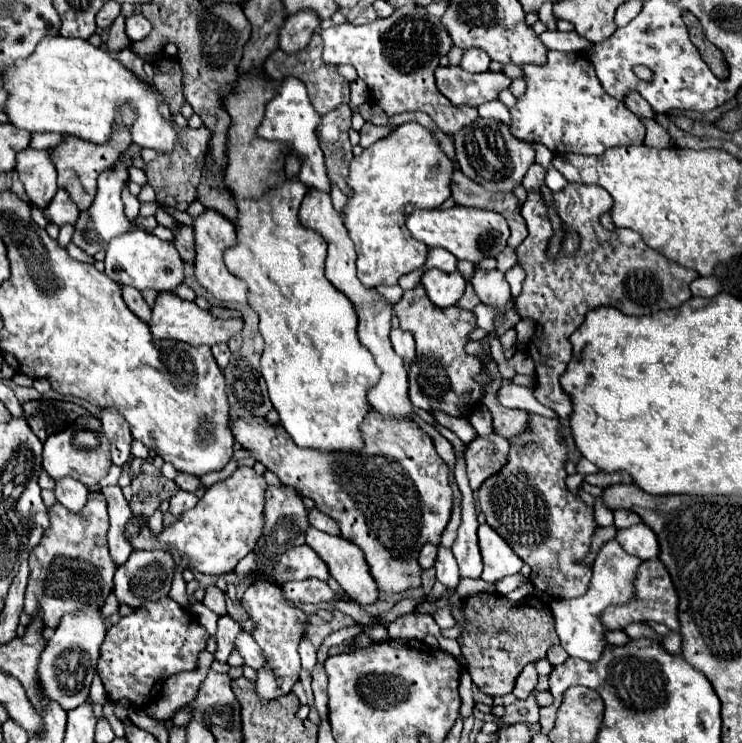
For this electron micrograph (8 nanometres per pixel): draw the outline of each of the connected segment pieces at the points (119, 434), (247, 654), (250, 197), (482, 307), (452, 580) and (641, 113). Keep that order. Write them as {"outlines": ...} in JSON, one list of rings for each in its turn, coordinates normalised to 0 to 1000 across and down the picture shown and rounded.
{"outlines":[[[[136,550],[136,569],[139,580],[150,596],[150,615],[155,626],[168,626],[168,620],[177,612],[177,580],[174,569],[163,561],[160,553],[155,550]]],[[[327,849],[327,852],[319,857],[317,868],[322,871],[322,876],[325,876],[327,887],[330,887],[330,895],[336,895],[336,898],[341,898],[341,900],[352,900],[352,898],[360,892],[357,884],[354,884],[352,871],[344,865],[341,857],[336,857],[336,852]]],[[[354,90],[349,93],[341,93],[336,96],[336,101],[322,101],[319,109],[314,109],[314,114],[309,114],[309,125],[301,131],[301,144],[303,149],[311,155],[311,174],[306,179],[306,201],[303,201],[303,209],[306,209],[306,222],[303,222],[303,230],[301,230],[301,241],[303,241],[303,249],[309,252],[314,268],[319,271],[319,327],[309,335],[303,335],[303,357],[306,362],[325,373],[330,381],[333,381],[333,389],[336,389],[336,410],[349,421],[349,445],[357,456],[357,467],[354,467],[354,475],[352,475],[352,502],[357,507],[357,515],[360,515],[360,524],[363,524],[363,534],[365,534],[365,542],[368,548],[376,553],[376,561],[379,561],[379,572],[384,575],[384,580],[392,585],[392,591],[403,599],[403,602],[427,602],[427,604],[443,604],[443,607],[484,607],[487,604],[487,580],[484,580],[484,572],[489,567],[489,561],[495,559],[495,524],[503,521],[508,515],[508,510],[513,507],[513,499],[511,494],[505,491],[505,483],[503,478],[487,464],[487,459],[481,456],[481,424],[478,424],[478,413],[476,408],[460,394],[454,392],[443,376],[438,373],[435,367],[435,354],[438,354],[438,343],[441,343],[441,327],[438,322],[427,314],[427,311],[416,311],[411,308],[406,300],[403,300],[403,276],[408,271],[408,265],[414,262],[414,252],[400,241],[387,241],[384,233],[381,233],[381,222],[384,222],[384,209],[389,206],[389,198],[384,198],[384,192],[376,192],[376,190],[357,190],[346,182],[346,171],[352,168],[354,163],[354,155],[357,155],[357,144],[360,139],[371,131],[373,125],[373,117],[376,112],[368,109]]],[[[646,408],[640,416],[637,416],[637,421],[640,421],[640,427],[643,427],[643,440],[648,440],[648,443],[654,443],[659,451],[664,448],[664,443],[667,443],[667,424],[673,421],[670,416],[659,416],[659,410],[654,410],[654,408]]],[[[592,734],[592,744],[589,744],[589,752],[586,752],[586,766],[589,766],[589,779],[600,790],[613,790],[619,785],[619,769],[616,769],[616,758],[611,752],[608,739]]],[[[853,122],[842,131],[842,141],[864,160],[883,160],[883,149],[875,144],[875,139],[864,128],[856,128]]]]}

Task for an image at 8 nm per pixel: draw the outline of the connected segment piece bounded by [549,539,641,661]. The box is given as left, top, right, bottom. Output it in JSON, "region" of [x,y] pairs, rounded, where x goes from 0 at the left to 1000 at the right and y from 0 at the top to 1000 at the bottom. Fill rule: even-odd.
{"region":[[[829,725],[818,728],[799,758],[799,779],[794,787],[794,795],[786,803],[772,806],[745,806],[740,818],[748,836],[748,849],[756,860],[756,871],[770,882],[788,890],[805,890],[818,868],[815,863],[815,844],[810,844],[807,825],[815,822],[821,814],[837,814],[845,812],[848,803],[853,803],[853,779],[858,774],[858,763],[864,755],[842,742],[837,742],[834,731]]]}

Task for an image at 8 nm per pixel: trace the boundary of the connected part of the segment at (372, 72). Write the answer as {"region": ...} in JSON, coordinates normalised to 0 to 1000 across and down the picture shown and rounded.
{"region":[[[549,4],[535,9],[522,26],[508,26],[495,34],[462,31],[433,42],[433,50],[438,55],[438,85],[476,87],[484,104],[497,114],[503,139],[508,139],[522,155],[573,149],[597,179],[613,179],[646,157],[643,144],[613,144],[586,114],[586,93],[592,90],[592,79],[605,71],[611,55],[594,34],[594,26],[578,20],[573,9]]]}

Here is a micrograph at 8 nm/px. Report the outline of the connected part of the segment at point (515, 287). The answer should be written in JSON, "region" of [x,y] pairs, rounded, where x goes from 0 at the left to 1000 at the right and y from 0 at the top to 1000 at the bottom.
{"region":[[[691,359],[689,365],[681,367],[681,376],[683,381],[689,384],[689,400],[697,400],[702,393],[702,384],[705,384],[705,376],[708,376],[708,365],[702,365],[702,359]]]}

